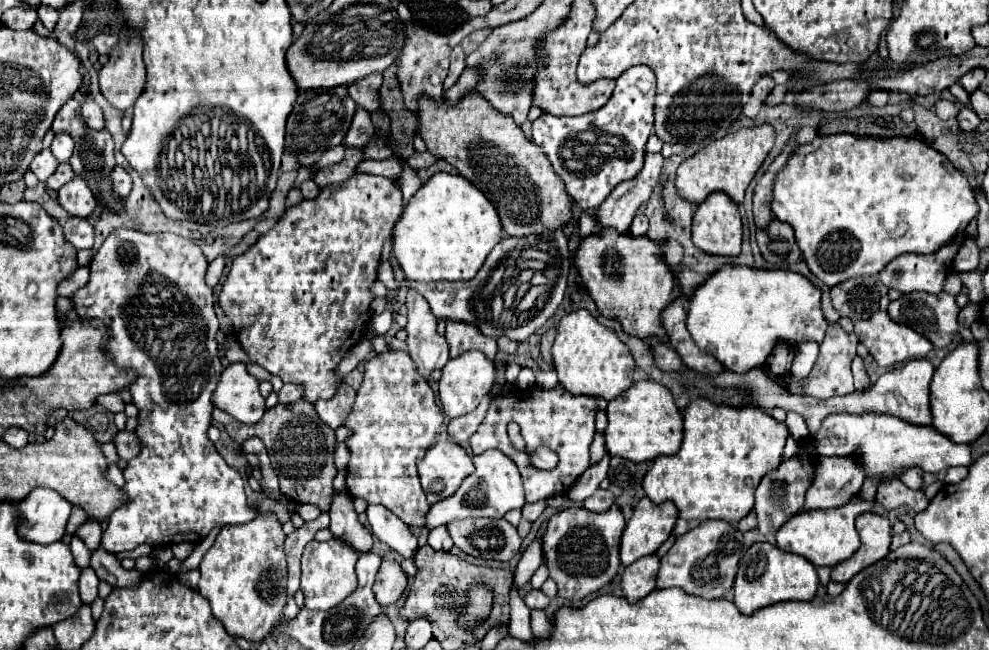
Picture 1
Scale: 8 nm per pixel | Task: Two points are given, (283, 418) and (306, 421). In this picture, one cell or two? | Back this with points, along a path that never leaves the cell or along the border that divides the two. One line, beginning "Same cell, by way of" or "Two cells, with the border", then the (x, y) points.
Same cell, by way of (295, 417)

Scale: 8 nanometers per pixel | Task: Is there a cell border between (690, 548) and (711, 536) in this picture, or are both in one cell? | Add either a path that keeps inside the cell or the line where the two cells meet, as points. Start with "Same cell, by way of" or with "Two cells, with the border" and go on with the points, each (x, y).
Same cell, by way of (695, 532)

